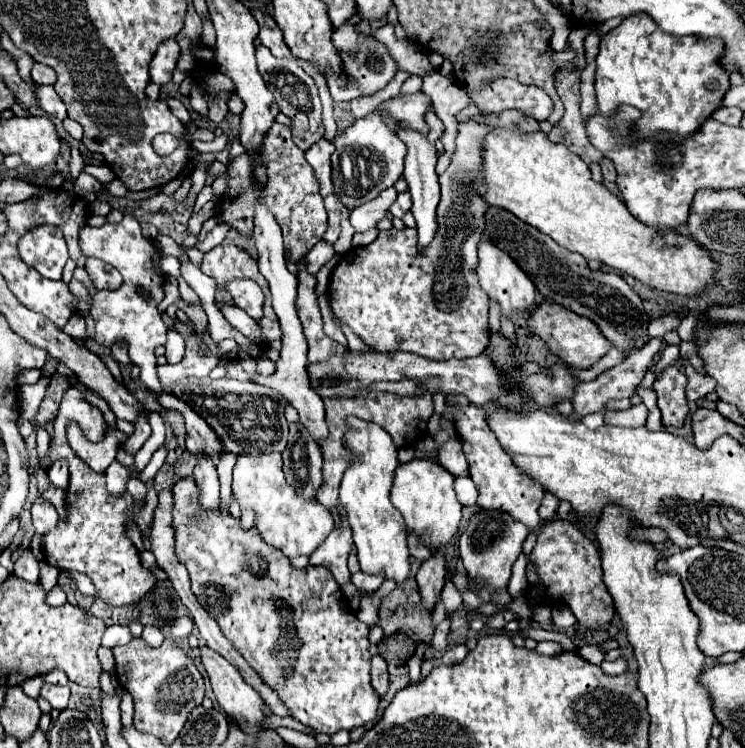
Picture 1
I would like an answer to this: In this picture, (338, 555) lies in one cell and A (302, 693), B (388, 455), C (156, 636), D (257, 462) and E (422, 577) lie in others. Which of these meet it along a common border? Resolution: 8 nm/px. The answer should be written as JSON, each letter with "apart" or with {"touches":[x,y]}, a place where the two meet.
{"A":{"touches":[328,570]},"B":{"touches":[351,534]},"C":"apart","D":{"touches":[322,541]},"E":"apart"}

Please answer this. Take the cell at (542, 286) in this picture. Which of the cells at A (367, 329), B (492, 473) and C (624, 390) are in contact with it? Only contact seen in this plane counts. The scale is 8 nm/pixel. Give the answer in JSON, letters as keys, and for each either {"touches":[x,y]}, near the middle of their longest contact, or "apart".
{"A":{"touches":[485,223]},"B":"apart","C":{"touches":[639,346]}}

